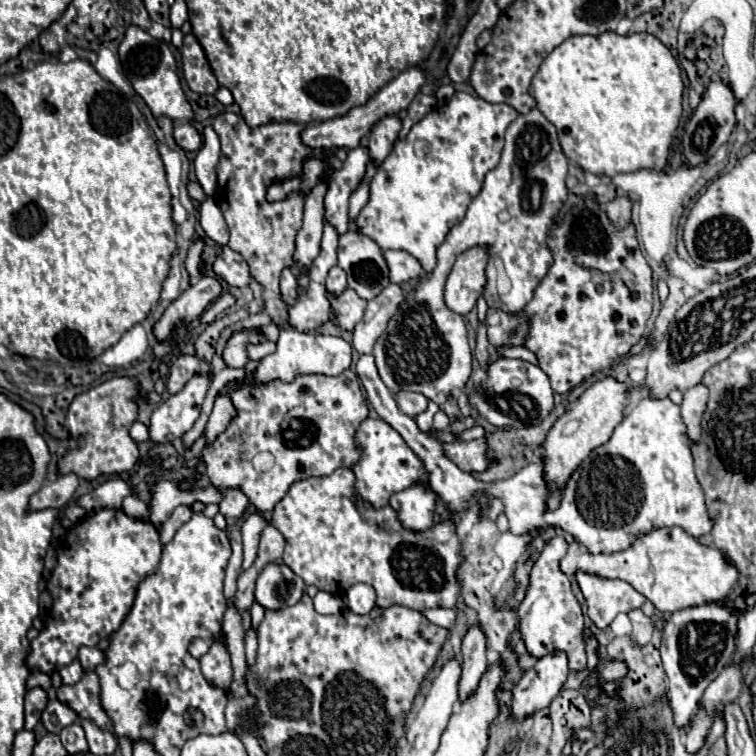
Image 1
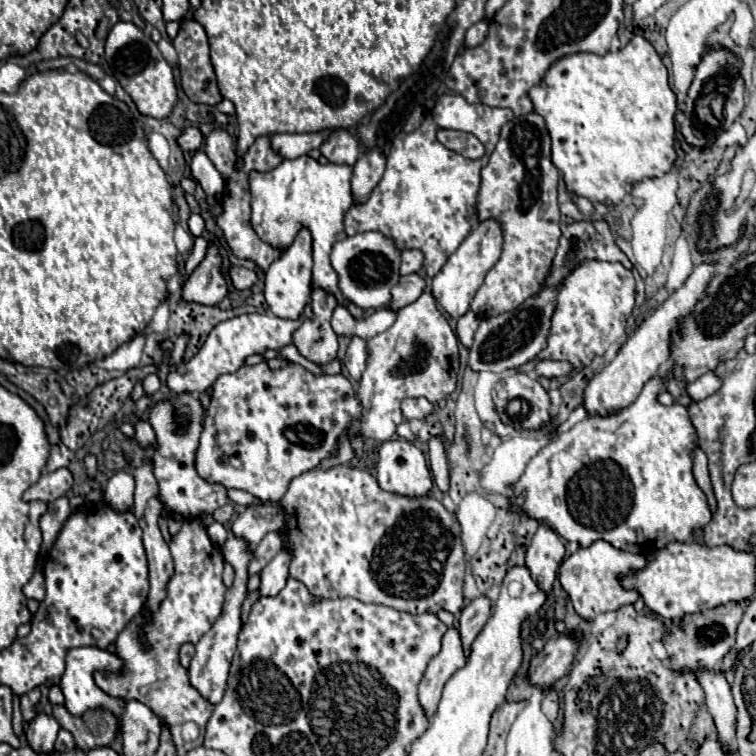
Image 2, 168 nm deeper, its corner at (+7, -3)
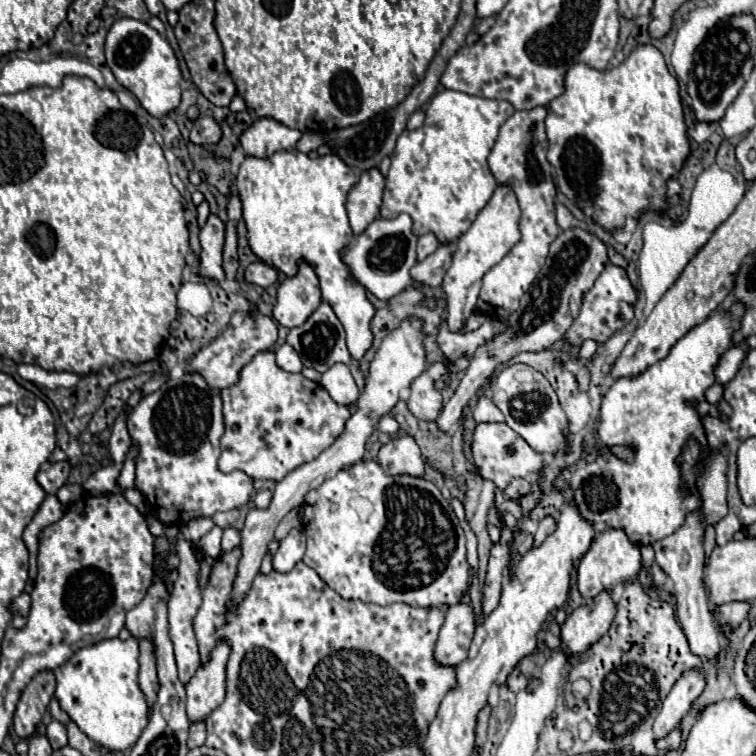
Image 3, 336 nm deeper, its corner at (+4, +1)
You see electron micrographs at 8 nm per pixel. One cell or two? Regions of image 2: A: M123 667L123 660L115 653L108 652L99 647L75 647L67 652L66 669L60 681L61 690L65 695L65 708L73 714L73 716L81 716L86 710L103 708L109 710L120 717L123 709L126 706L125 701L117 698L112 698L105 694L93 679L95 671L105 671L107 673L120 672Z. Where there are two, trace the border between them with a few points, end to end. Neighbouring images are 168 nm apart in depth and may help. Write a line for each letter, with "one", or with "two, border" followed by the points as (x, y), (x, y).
A: one

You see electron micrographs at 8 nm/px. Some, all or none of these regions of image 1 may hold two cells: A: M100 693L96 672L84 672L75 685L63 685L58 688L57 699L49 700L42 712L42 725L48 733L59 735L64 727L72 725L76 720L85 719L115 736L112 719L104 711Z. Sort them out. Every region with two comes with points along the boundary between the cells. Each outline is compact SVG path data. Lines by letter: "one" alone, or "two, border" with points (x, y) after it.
A: two, border (56, 699), (70, 708), (79, 719)

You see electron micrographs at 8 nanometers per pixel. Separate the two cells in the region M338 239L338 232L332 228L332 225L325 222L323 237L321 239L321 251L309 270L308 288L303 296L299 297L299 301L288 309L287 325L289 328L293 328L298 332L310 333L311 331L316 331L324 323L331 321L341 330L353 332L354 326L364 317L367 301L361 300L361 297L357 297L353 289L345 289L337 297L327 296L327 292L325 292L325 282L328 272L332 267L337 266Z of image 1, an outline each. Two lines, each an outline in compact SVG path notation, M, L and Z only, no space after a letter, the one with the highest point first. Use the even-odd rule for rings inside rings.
M325 222L323 237L321 239L321 251L309 270L308 288L303 296L299 297L299 301L288 309L287 325L289 328L293 328L298 332L310 333L311 331L316 331L316 329L324 325L324 323L328 323L329 321L335 322L336 313L334 309L332 309L327 292L325 292L325 282L330 269L337 266L338 239L338 232L332 228L332 225Z
M350 288L337 297L328 296L328 299L336 313L335 325L341 330L353 332L354 326L364 317L367 301L357 297Z

